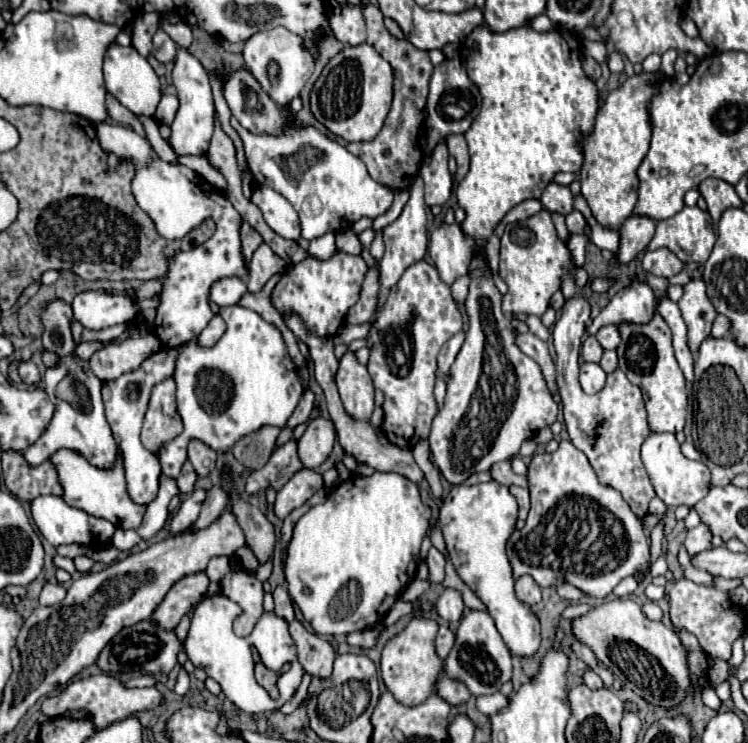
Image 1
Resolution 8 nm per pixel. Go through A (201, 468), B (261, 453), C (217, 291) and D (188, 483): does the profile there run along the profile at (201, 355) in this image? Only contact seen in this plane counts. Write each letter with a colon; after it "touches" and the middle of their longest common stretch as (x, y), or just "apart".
A: touches (202, 443)
B: touches (255, 431)
C: touches (229, 305)
D: touches (181, 469)

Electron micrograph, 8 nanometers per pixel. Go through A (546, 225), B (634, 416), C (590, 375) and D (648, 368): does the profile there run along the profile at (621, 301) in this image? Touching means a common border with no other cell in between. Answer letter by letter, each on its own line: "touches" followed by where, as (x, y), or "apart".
A: apart
B: touches (586, 325)
C: apart
D: touches (638, 323)

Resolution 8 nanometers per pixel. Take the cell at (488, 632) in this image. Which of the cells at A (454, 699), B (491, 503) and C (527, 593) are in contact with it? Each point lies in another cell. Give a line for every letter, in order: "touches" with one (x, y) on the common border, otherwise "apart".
A: touches (458, 681)
B: touches (499, 632)
C: apart

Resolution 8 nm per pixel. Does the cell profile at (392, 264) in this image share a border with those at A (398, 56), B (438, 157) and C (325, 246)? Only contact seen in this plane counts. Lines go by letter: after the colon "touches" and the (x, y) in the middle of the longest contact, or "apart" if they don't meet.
A: touches (413, 181)
B: touches (423, 189)
C: apart

